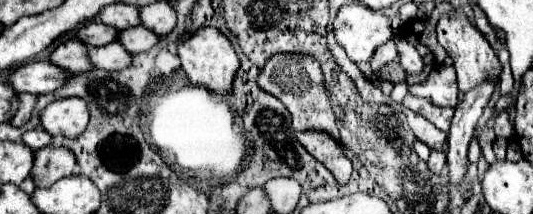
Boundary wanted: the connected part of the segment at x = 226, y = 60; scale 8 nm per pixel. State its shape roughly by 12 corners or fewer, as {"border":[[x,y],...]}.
{"border":[[200,27],[178,45],[194,85],[232,87],[238,55],[218,29]]}

